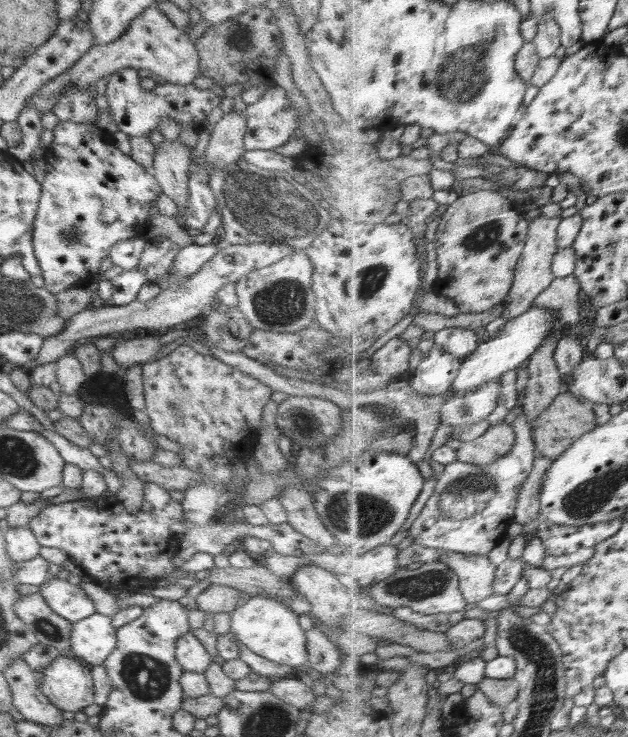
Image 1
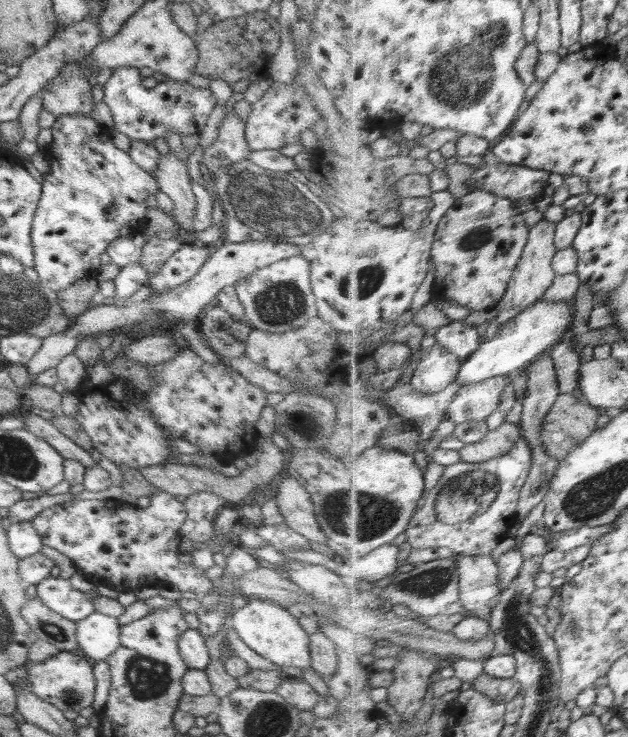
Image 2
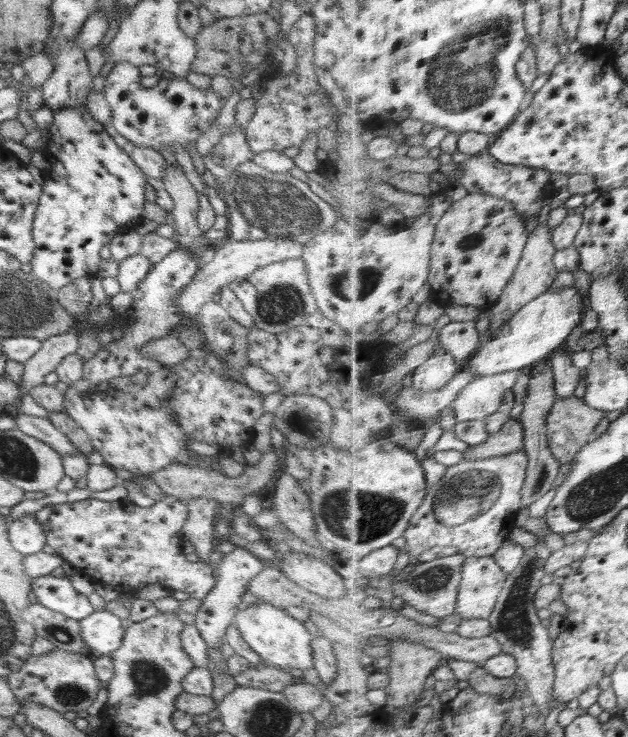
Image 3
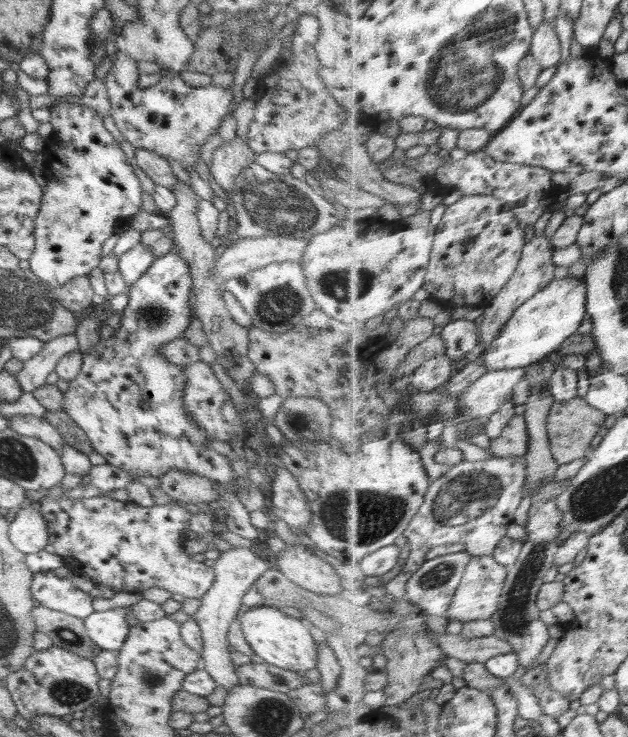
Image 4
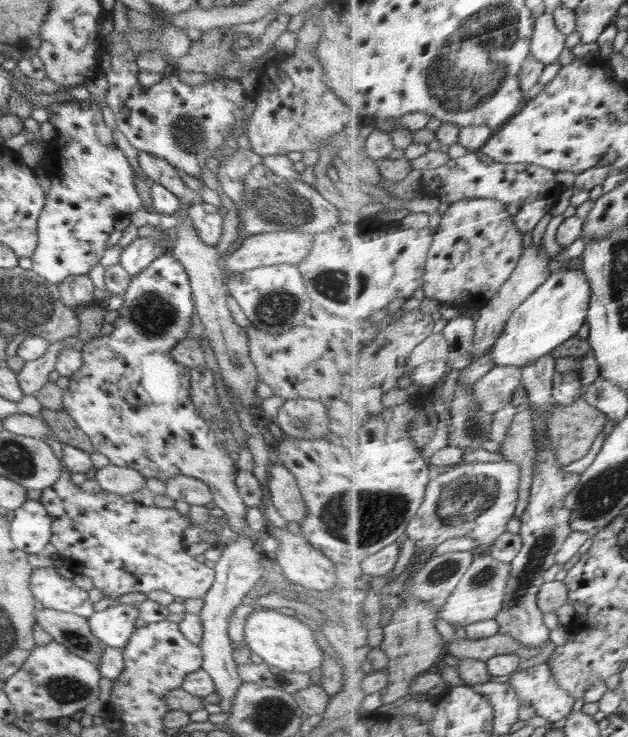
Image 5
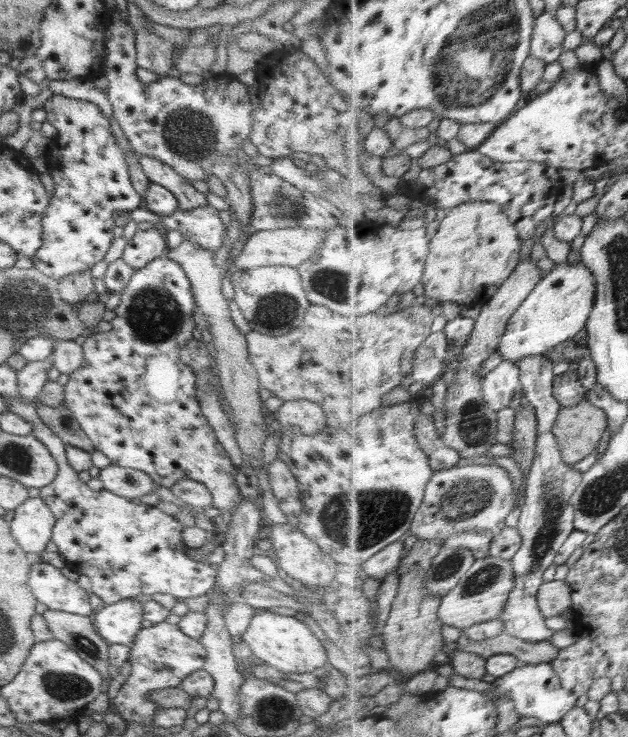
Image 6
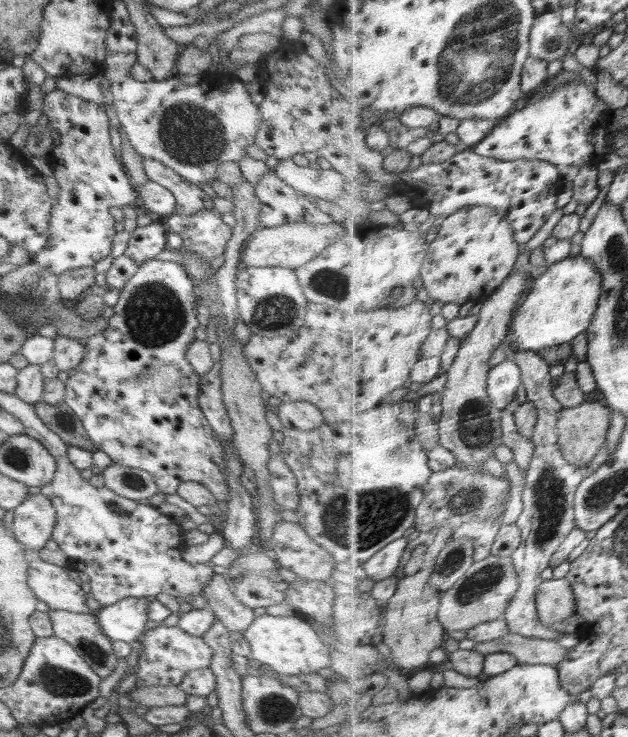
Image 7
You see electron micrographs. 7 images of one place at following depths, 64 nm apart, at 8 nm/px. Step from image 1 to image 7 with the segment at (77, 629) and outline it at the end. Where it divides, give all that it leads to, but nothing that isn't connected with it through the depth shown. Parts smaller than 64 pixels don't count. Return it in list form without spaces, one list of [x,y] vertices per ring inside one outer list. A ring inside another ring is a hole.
[[[126,597],[95,612],[100,628],[114,641],[138,641],[148,622],[147,597]]]

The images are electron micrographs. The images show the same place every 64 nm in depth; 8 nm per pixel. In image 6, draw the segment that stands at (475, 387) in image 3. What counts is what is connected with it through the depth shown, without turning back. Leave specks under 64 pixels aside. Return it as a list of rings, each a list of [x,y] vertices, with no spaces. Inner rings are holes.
[[[502,362],[484,377],[484,395],[489,409],[500,412],[510,406],[521,389],[520,369],[514,362]]]

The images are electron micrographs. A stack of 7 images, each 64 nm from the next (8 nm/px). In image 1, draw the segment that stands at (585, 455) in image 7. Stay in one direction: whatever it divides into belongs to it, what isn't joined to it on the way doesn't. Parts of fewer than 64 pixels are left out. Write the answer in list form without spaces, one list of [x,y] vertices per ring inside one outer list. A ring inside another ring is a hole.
[[[568,391],[567,393],[560,394],[558,399],[552,404],[552,407],[549,407],[548,410],[544,411],[537,418],[533,433],[537,442],[538,457],[547,456],[556,459],[567,450],[570,450],[574,446],[574,443],[585,434],[599,427],[598,416],[596,416],[592,405],[583,402],[583,398]]]

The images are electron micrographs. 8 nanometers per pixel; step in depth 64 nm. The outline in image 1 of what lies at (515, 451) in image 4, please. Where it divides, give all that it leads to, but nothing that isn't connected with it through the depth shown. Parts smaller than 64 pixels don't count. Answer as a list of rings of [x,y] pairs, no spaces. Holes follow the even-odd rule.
[[[512,424],[492,426],[482,438],[464,443],[459,449],[459,460],[480,466],[492,466],[497,459],[513,452],[517,445],[517,430]]]

